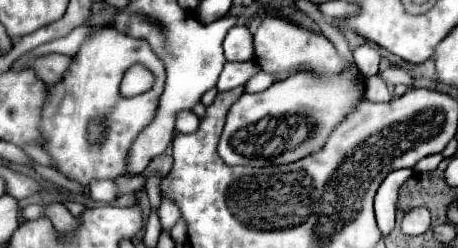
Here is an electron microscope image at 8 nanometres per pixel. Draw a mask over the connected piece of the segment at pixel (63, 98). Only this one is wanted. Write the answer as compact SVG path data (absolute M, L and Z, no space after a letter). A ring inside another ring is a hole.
M95 26L95 32L83 40L79 52L73 56L67 74L57 84L47 86L39 132L47 142L45 150L53 160L53 168L67 180L81 184L81 188L89 188L93 180L131 176L127 174L127 150L139 132L155 118L163 88L165 66L147 42L135 40L111 26ZM137 62L155 74L155 86L141 96L125 98L119 92L119 84L125 70ZM91 120L101 120L105 126L101 144L89 144L87 126Z

